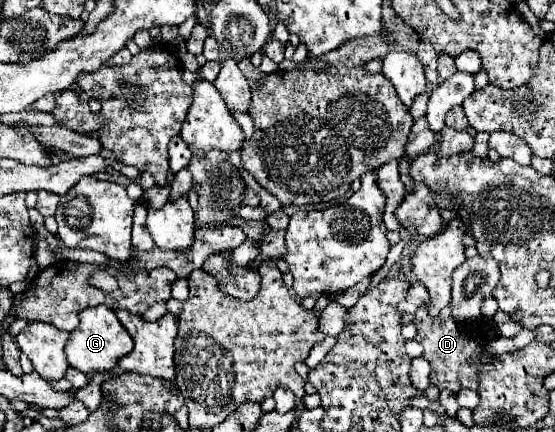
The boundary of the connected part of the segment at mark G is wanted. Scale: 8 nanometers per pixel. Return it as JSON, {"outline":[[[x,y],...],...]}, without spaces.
{"outline":[[[103,305],[83,309],[79,313],[79,327],[69,333],[69,341],[65,345],[67,359],[73,369],[81,373],[91,373],[91,371],[111,371],[117,367],[119,359],[125,357],[133,347],[131,335],[125,331],[125,327],[119,323],[115,317],[115,311]]]}

